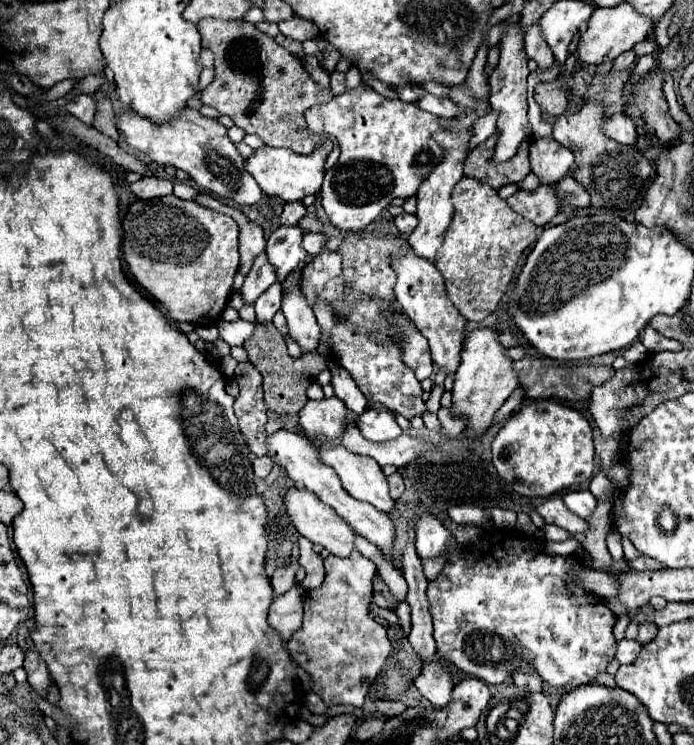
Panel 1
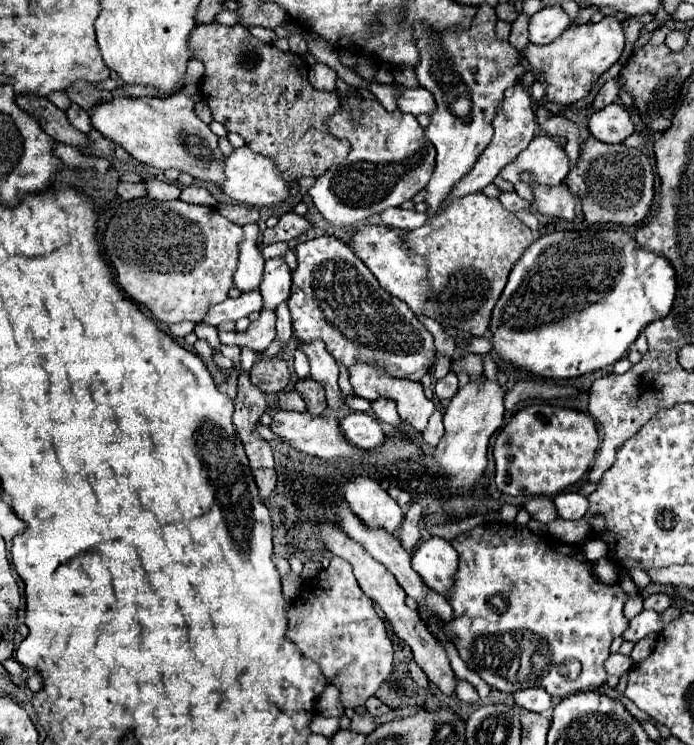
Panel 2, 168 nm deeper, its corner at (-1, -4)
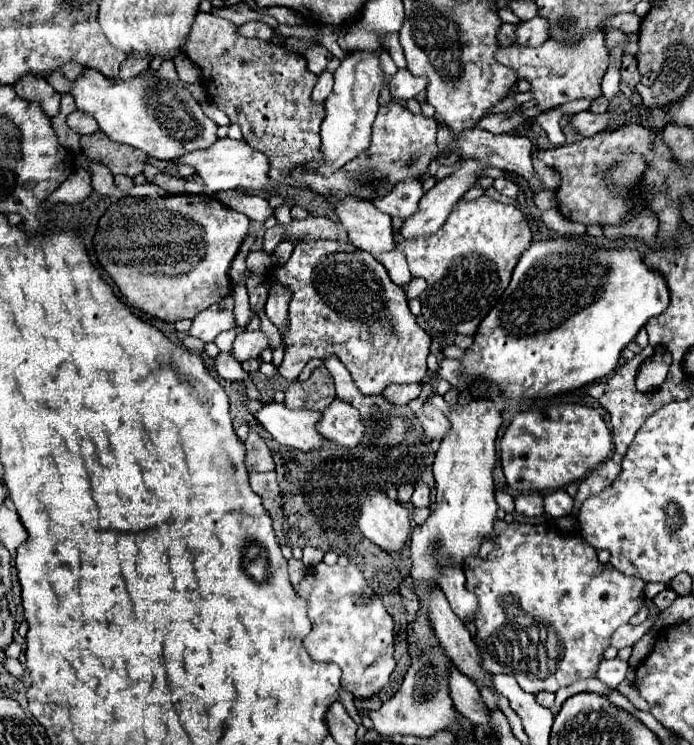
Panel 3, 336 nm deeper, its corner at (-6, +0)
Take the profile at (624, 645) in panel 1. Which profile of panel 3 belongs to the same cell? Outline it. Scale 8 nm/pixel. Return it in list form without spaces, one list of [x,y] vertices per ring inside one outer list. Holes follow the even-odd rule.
[[[611,658],[611,660],[603,660],[599,664],[597,678],[603,680],[607,686],[617,688],[617,684],[625,680],[625,674],[627,674],[627,662],[621,658]]]

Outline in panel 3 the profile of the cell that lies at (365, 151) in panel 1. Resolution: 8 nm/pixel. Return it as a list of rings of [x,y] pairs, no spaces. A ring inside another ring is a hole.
[[[391,102],[389,106],[381,106],[377,118],[373,122],[373,136],[371,146],[363,150],[357,158],[347,162],[343,168],[335,170],[331,176],[311,174],[311,170],[303,170],[301,166],[291,172],[293,180],[301,186],[311,188],[315,194],[323,196],[325,200],[343,200],[347,196],[369,200],[383,198],[403,180],[417,180],[429,170],[431,160],[439,156],[439,146],[435,142],[437,122],[433,118],[425,118],[423,114],[413,114],[407,108]]]

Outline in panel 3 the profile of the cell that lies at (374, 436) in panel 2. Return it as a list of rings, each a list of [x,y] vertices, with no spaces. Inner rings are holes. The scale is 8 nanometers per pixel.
[[[335,398],[335,402],[323,410],[323,418],[317,424],[317,430],[339,446],[355,448],[363,438],[361,414],[351,404]]]

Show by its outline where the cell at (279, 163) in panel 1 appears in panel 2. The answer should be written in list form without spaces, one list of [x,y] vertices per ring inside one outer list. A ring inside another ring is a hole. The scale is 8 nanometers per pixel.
[[[248,146],[236,148],[232,154],[228,154],[224,158],[224,176],[226,176],[226,180],[220,186],[222,192],[240,204],[248,204],[248,206],[256,206],[256,208],[276,206],[276,204],[282,204],[290,196],[288,194],[290,184],[276,170],[274,162],[270,162],[270,158],[250,152]]]

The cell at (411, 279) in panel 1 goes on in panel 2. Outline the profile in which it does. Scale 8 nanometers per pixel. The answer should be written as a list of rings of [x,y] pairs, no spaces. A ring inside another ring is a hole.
[[[360,226],[352,234],[352,250],[372,270],[384,290],[404,300],[414,314],[422,314],[422,306],[430,290],[426,284],[420,284],[420,280],[426,280],[426,260],[412,256],[396,230],[386,226]]]

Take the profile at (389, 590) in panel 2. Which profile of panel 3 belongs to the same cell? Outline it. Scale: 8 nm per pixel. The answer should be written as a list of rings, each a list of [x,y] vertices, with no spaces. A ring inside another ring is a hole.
[[[449,666],[449,690],[455,708],[465,718],[469,718],[477,726],[487,722],[489,708],[483,704],[479,696],[479,686],[471,678],[467,678],[457,666]]]

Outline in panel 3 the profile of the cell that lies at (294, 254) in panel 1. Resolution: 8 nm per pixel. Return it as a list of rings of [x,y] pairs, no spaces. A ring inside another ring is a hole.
[[[275,282],[275,284],[271,286],[269,300],[267,300],[267,304],[265,304],[265,312],[267,312],[269,320],[271,320],[277,328],[287,322],[289,302],[291,302],[291,290],[287,290],[287,286]]]

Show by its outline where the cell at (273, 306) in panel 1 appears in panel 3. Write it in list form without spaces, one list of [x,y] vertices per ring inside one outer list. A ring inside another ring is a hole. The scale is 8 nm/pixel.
[[[243,330],[233,342],[233,356],[239,362],[245,362],[251,358],[259,358],[261,352],[267,348],[271,348],[271,344],[261,330]]]

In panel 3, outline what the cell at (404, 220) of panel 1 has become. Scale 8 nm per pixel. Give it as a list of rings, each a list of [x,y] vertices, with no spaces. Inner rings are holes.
[[[407,180],[407,182],[399,182],[399,186],[395,186],[385,198],[375,200],[375,206],[377,210],[389,214],[391,218],[407,220],[411,218],[411,214],[415,214],[421,196],[423,196],[421,182]]]

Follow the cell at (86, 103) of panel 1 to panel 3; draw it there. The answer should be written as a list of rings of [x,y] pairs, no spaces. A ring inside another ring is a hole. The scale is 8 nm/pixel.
[[[75,110],[73,114],[67,116],[67,126],[71,130],[75,130],[77,134],[93,134],[93,132],[99,130],[95,118],[91,118],[89,114],[85,114],[81,110]]]

